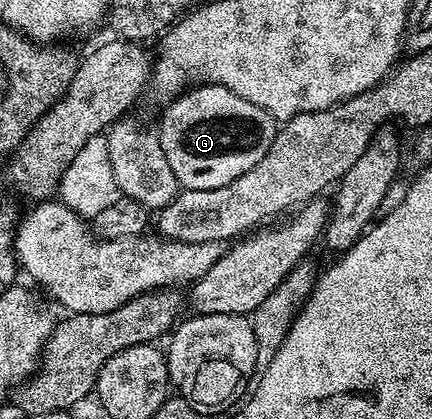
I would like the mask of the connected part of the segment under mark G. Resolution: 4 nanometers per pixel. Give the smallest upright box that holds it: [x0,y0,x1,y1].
[158,85,278,191]

